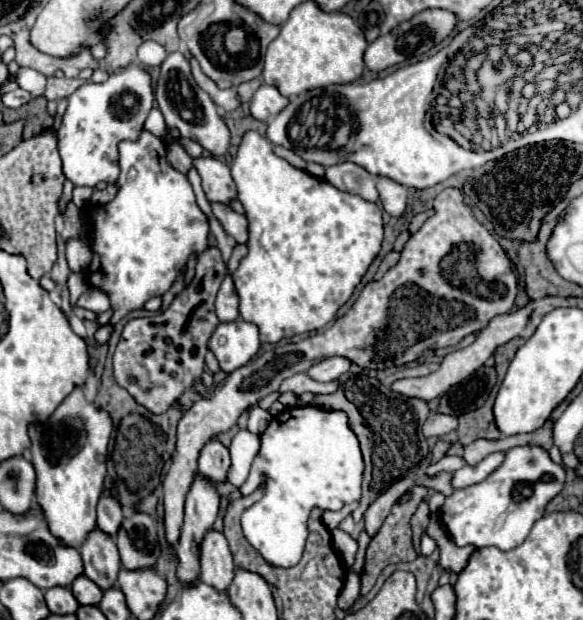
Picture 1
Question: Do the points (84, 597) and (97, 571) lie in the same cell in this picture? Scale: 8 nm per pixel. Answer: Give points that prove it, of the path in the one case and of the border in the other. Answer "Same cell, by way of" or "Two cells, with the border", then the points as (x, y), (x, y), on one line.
Two cells, with the border (83, 574), (86, 577), (89, 577), (90, 581), (96, 583), (96, 585), (98, 585), (100, 589), (103, 589), (103, 591)

